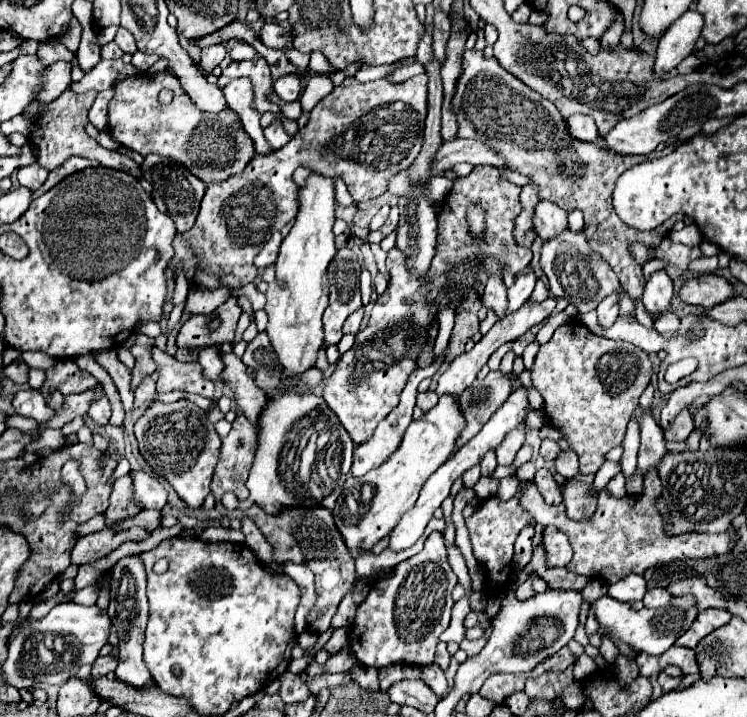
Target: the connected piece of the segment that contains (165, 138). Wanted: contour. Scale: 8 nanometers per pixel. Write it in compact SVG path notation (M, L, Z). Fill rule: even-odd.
M173 73L159 75L135 75L121 77L113 85L115 95L109 101L109 135L123 147L141 153L169 157L187 167L205 185L227 181L233 175L243 173L251 157L255 155L253 139L243 129L241 117L231 107L219 113L207 113L195 107L191 97L183 93L179 79ZM161 89L175 93L169 105L159 105L157 95Z

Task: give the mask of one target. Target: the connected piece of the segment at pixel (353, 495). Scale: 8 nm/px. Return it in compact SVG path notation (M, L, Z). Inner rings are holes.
M441 395L433 409L411 421L399 449L379 469L373 469L363 477L349 477L345 481L343 493L339 495L339 501L331 513L351 551L371 549L379 539L393 531L393 527L399 523L399 517L403 517L403 513L415 505L429 475L435 473L435 469L455 451L455 443L465 423L467 421L463 417L459 399L453 395ZM363 487L371 487L371 499L367 501L361 501Z

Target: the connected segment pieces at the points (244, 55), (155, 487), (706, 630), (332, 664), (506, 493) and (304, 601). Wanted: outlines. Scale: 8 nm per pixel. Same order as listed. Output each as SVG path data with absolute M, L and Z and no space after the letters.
M237 43L231 51L229 51L229 55L231 55L231 59L233 61L241 61L241 59L251 59L251 55L255 53L255 49L249 45L249 43Z
M131 471L129 475L133 479L135 501L139 501L143 509L161 511L167 503L167 491L163 489L163 485L157 479L149 477L145 471Z
M705 609L697 615L695 623L691 625L689 631L685 631L677 641L675 645L681 645L681 647L695 647L697 641L701 641L705 635L713 633L715 629L723 627L725 623L729 623L731 619L731 613L729 611L723 611L723 609Z
M348 647L342 649L340 652L330 655L329 659L324 665L313 663L309 665L305 671L309 673L309 677L313 675L321 675L324 673L343 673L347 672L357 662L356 657L351 653Z
M507 477L507 479L501 479L499 483L501 485L499 485L499 491L497 491L497 497L503 499L503 501L509 501L517 493L517 479Z
M285 561L285 563L279 563L283 567L283 571L287 575L291 575L291 579L295 579L295 583L299 585L303 597L301 597L301 603L299 603L299 609L297 609L297 617L295 617L295 627L299 629L299 633L303 633L307 629L307 613L315 607L315 601L317 601L317 591L315 591L315 575L311 573L311 569L307 565L299 565L299 563L293 563L293 561Z

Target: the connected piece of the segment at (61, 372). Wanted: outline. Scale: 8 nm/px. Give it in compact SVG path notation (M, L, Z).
M67 359L67 361L57 361L55 367L45 371L45 383L39 391L47 399L55 391L71 395L71 393L83 393L95 385L97 381L91 373L81 371L73 359Z

